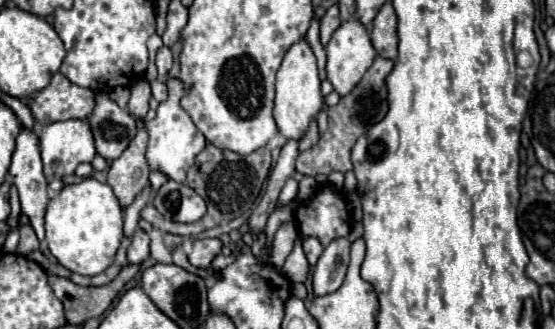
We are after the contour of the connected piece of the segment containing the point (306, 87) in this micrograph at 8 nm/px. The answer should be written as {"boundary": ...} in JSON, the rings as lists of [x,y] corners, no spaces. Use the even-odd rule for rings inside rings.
{"boundary":[[[300,41],[290,47],[286,53],[278,75],[276,75],[276,99],[274,99],[274,121],[278,125],[278,131],[284,139],[300,141],[310,123],[318,117],[322,109],[322,93],[320,93],[320,79],[316,69],[316,57],[306,41]]]}

